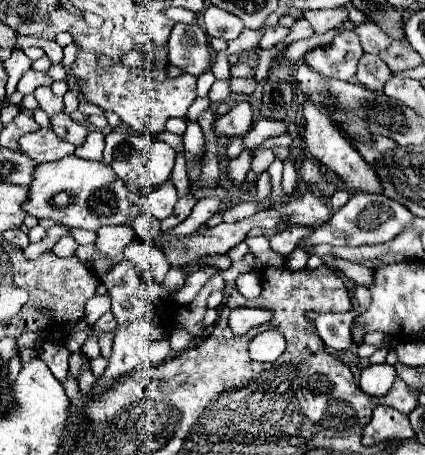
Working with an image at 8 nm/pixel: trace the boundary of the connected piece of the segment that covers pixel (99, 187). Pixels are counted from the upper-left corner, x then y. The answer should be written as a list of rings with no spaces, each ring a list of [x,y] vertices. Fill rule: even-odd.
[[[66,156],[64,160],[38,164],[34,168],[34,178],[30,182],[28,200],[22,204],[22,210],[34,218],[50,218],[56,224],[76,226],[86,230],[96,230],[106,224],[128,224],[140,214],[138,202],[132,202],[132,192],[114,192],[114,170],[108,164],[84,160],[78,156]],[[58,192],[70,194],[70,204],[56,208],[52,196]]]

